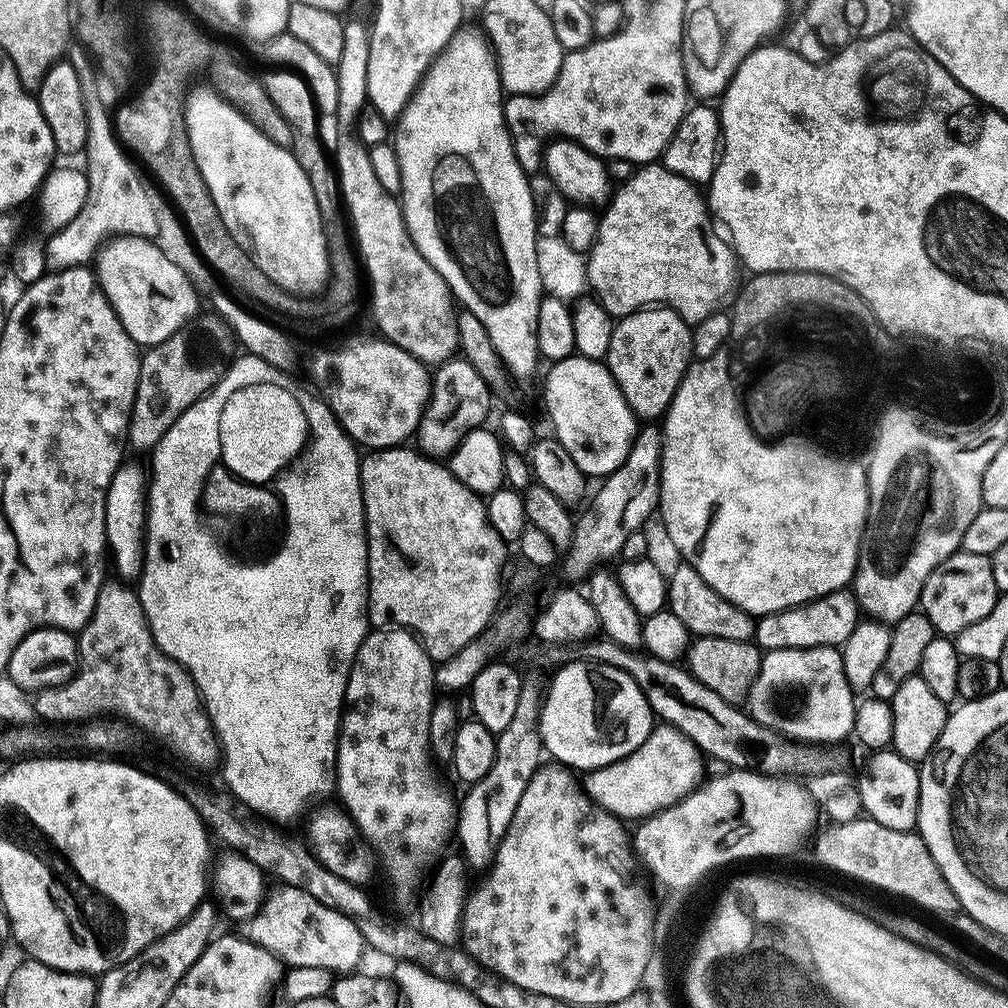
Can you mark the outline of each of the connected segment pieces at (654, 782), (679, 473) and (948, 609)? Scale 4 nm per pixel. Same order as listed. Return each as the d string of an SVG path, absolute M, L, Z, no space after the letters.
M660 718L647 740L629 756L589 771L588 784L602 806L617 811L619 815L640 820L644 816L656 816L659 812L671 813L693 801L690 799L698 792L707 793L717 783L716 770L712 765L709 750L695 736L681 725Z
M700 354L689 362L683 380L672 395L672 403L660 421L656 510L665 523L671 541L680 552L681 561L691 571L697 572L730 602L757 614L771 614L817 596L836 584L845 583L851 577L852 568L856 564L860 535L864 529L864 516L868 513L868 476L860 476L860 468L856 468L852 460L844 460L844 456L824 456L824 452L816 452L816 448L804 448L804 444L768 444L764 436L756 436L756 432L752 432L752 424L744 420L744 412L740 412L736 396L728 392L733 381L724 377L718 369L711 368L708 359L707 355Z
M965 546L946 558L946 562L942 562L942 566L938 566L936 573L929 578L926 607L941 625L963 625L974 618L982 618L982 614L994 606L1000 593L992 556Z

